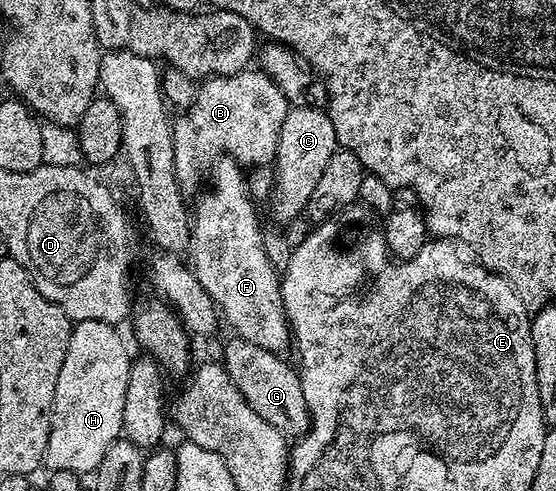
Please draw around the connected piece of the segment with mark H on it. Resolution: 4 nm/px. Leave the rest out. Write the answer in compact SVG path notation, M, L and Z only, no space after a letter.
M79 321L67 347L67 359L63 359L63 371L59 371L59 383L55 383L55 403L51 419L51 435L47 439L44 464L50 470L62 469L82 475L92 474L103 463L103 455L118 441L123 433L123 399L127 399L127 375L131 352L114 326L102 321Z

